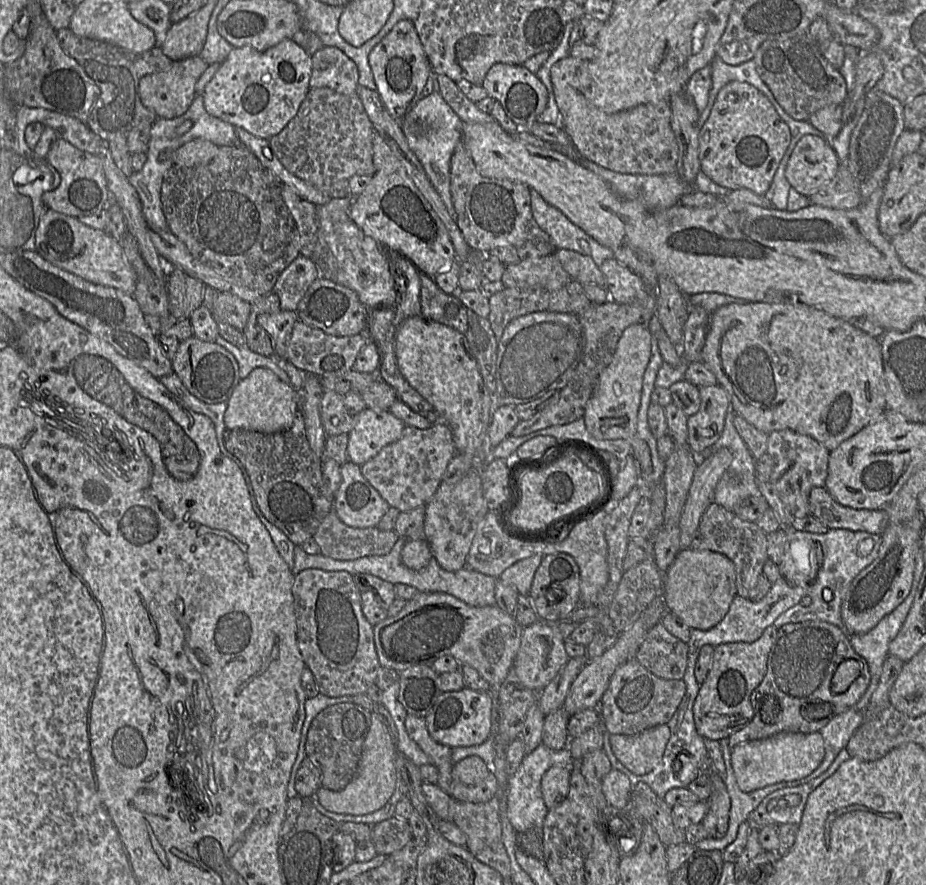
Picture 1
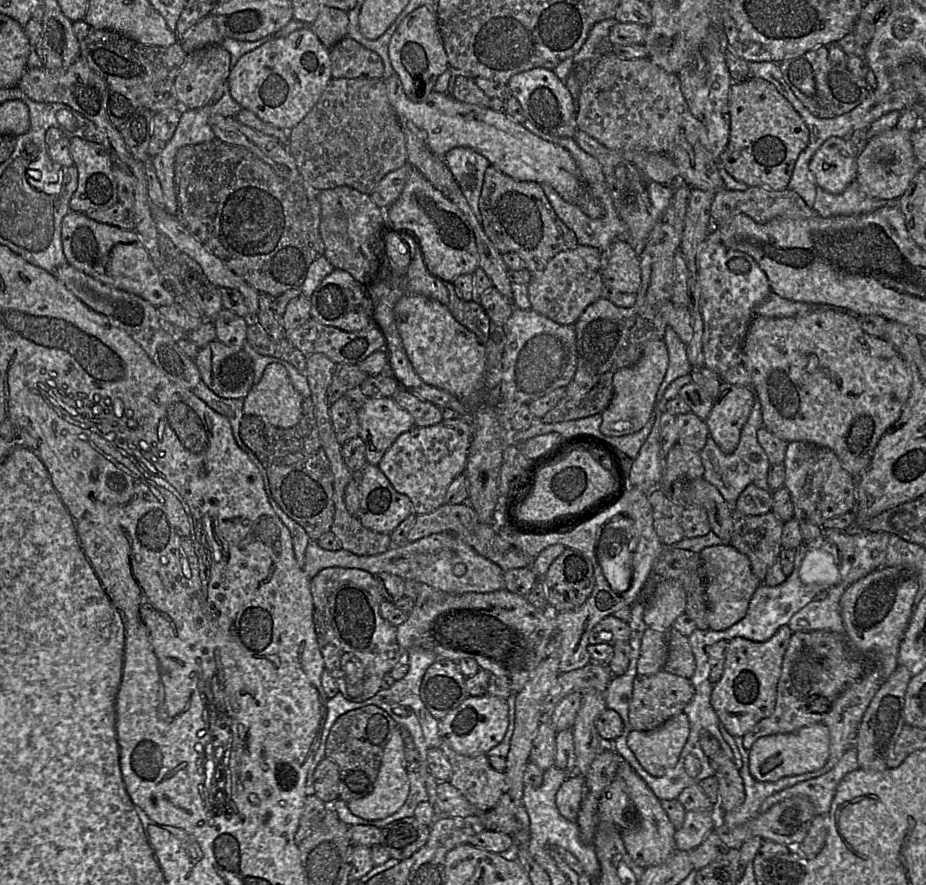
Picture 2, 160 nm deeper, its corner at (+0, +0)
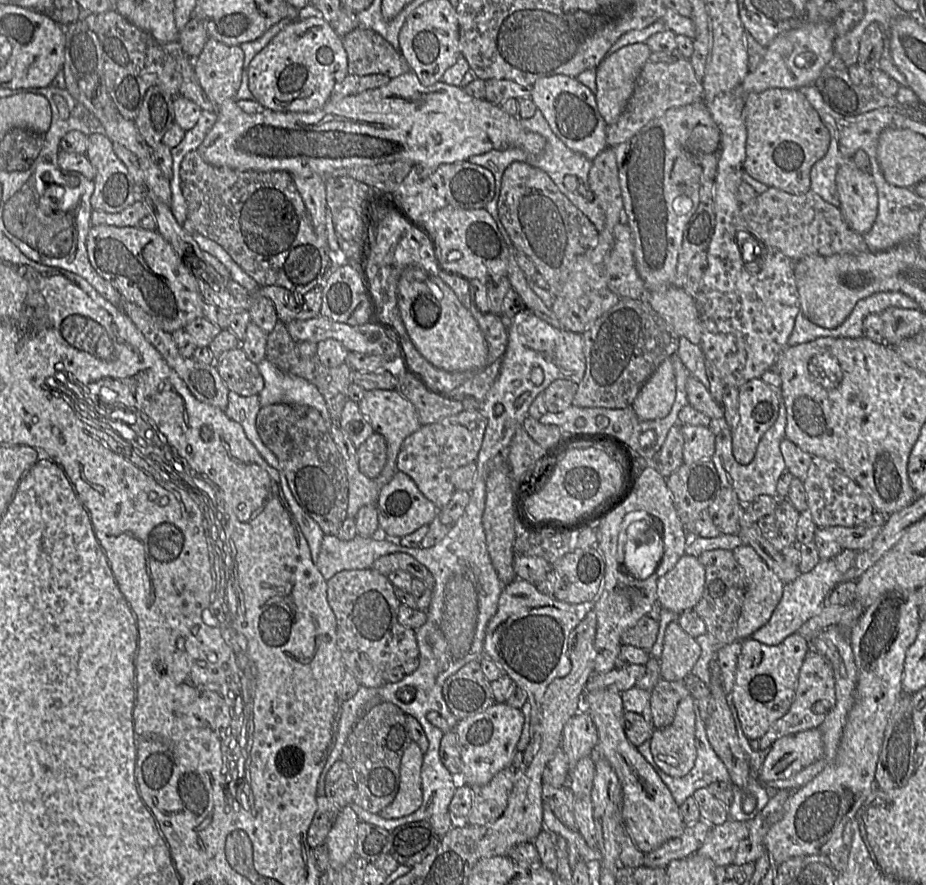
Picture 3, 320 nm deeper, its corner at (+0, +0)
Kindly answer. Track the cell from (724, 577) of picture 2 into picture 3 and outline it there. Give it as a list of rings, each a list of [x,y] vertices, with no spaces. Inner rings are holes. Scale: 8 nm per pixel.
[[[741,545],[734,548],[732,552],[737,562],[743,567],[746,576],[747,588],[742,611],[737,622],[739,638],[746,639],[770,620],[782,598],[786,583],[768,567],[751,546]]]

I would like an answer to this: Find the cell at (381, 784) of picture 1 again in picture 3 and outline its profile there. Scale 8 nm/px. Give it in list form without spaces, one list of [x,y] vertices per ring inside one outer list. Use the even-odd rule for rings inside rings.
[[[411,742],[405,749],[400,764],[400,784],[395,799],[379,816],[385,819],[400,818],[412,814],[422,804],[421,767],[424,753]]]

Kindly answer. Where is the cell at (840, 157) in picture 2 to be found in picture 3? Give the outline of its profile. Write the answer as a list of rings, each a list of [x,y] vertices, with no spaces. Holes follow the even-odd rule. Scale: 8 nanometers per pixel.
[[[847,159],[838,168],[836,188],[845,222],[857,234],[866,234],[878,213],[878,194],[873,178],[860,171],[853,159]]]

